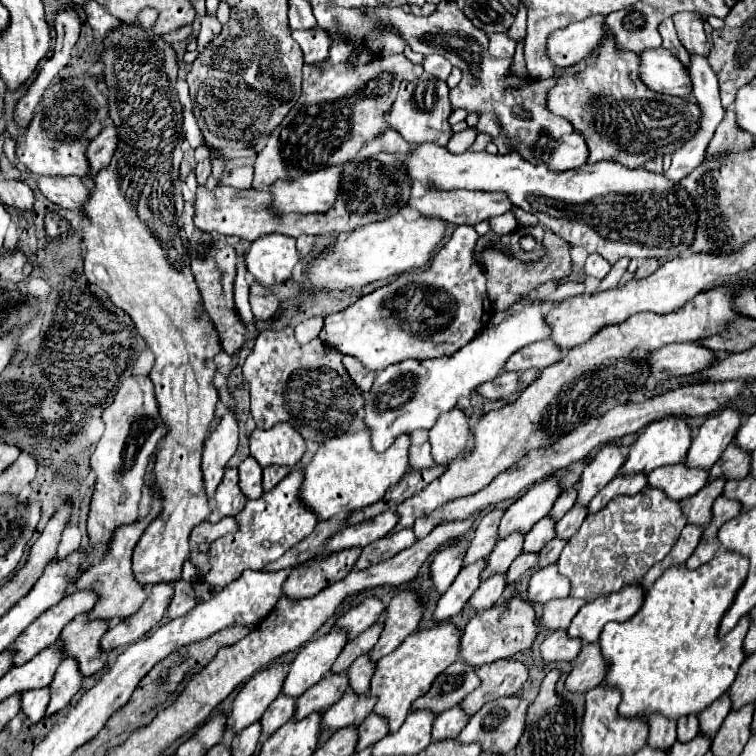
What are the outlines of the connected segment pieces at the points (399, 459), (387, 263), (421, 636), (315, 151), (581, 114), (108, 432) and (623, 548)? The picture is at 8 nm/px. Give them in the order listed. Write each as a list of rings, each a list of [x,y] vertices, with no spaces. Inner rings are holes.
[[[369,431],[345,433],[323,441],[311,463],[305,467],[305,481],[301,485],[303,503],[313,509],[319,519],[331,519],[349,517],[353,511],[381,501],[409,471],[409,447],[411,437],[399,435],[393,441],[393,447],[377,453],[369,443]]]
[[[399,213],[383,221],[357,227],[331,247],[317,253],[315,261],[307,267],[307,279],[311,285],[325,291],[335,289],[359,289],[375,281],[387,281],[411,269],[423,269],[445,237],[445,221],[435,217],[419,217],[415,221],[403,219]]]
[[[439,623],[431,629],[423,629],[409,635],[393,653],[377,661],[367,695],[377,697],[375,713],[387,719],[389,733],[395,733],[403,725],[411,703],[417,697],[425,695],[435,677],[457,659],[459,659],[459,631],[453,623]]]
[[[389,55],[389,57],[375,57],[371,65],[347,69],[343,63],[331,67],[329,59],[321,65],[305,65],[303,67],[303,83],[301,83],[301,97],[293,105],[293,109],[285,115],[279,127],[269,135],[267,145],[259,151],[255,161],[255,187],[267,189],[277,179],[293,179],[297,175],[305,175],[309,171],[317,171],[325,165],[337,165],[339,161],[349,161],[357,155],[367,139],[375,139],[383,129],[383,113],[393,105],[399,83],[413,81],[423,73],[421,65],[411,63],[405,55]]]
[[[605,29],[605,37],[601,39],[601,51],[599,61],[585,69],[579,75],[573,77],[559,77],[559,83],[549,91],[549,109],[555,115],[561,115],[573,123],[573,127],[585,137],[589,145],[589,159],[587,163],[597,161],[617,161],[629,169],[643,167],[647,161],[661,157],[665,153],[675,153],[685,145],[685,141],[691,139],[693,133],[697,133],[699,119],[701,119],[701,107],[697,107],[695,99],[681,99],[673,95],[661,95],[657,91],[649,91],[645,83],[641,83],[637,71],[641,67],[641,61],[635,53],[617,53],[613,47],[613,39]]]
[[[127,377],[115,395],[115,401],[103,411],[103,421],[105,433],[97,441],[97,449],[91,455],[91,471],[95,473],[97,483],[91,499],[87,531],[91,545],[103,541],[107,549],[113,531],[119,525],[133,523],[137,519],[137,503],[141,499],[145,467],[149,457],[155,453],[159,439],[165,435],[151,379]]]
[[[645,487],[641,493],[637,493],[633,497],[627,497],[627,495],[617,497],[603,511],[599,511],[595,515],[587,515],[581,529],[567,541],[567,545],[561,551],[561,557],[557,561],[559,575],[563,575],[571,581],[571,597],[585,599],[587,603],[595,601],[601,595],[621,591],[629,583],[637,585],[637,583],[641,583],[645,573],[671,551],[671,547],[679,539],[685,525],[687,525],[687,521],[679,509],[679,503],[667,499],[661,489]]]

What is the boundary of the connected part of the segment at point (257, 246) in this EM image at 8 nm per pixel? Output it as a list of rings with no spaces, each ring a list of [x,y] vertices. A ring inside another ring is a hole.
[[[265,235],[251,243],[251,249],[245,255],[249,273],[265,287],[281,285],[291,279],[295,265],[301,261],[301,255],[295,247],[293,237],[285,235]]]

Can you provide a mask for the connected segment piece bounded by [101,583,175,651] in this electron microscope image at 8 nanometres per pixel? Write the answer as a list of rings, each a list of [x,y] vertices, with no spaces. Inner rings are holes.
[[[155,583],[147,601],[135,615],[131,615],[129,619],[113,619],[109,631],[101,639],[101,647],[105,647],[105,651],[111,651],[115,647],[131,645],[145,637],[145,633],[149,633],[165,617],[173,593],[173,583]]]

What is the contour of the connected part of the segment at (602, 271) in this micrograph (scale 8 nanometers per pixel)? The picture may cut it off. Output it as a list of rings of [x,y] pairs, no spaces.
[[[589,255],[585,261],[585,271],[589,277],[597,277],[603,279],[611,269],[611,263],[605,261],[601,255]]]

